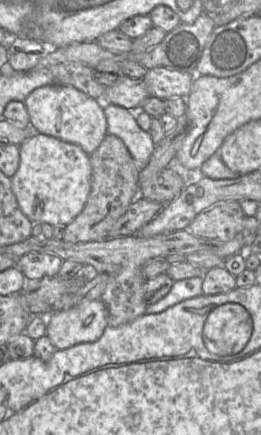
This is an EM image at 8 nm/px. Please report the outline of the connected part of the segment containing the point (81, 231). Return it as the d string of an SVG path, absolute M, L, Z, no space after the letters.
M107 134L90 155L91 188L82 212L65 228L63 240L71 243L99 242L108 239L112 225L139 196L139 170L124 142Z

